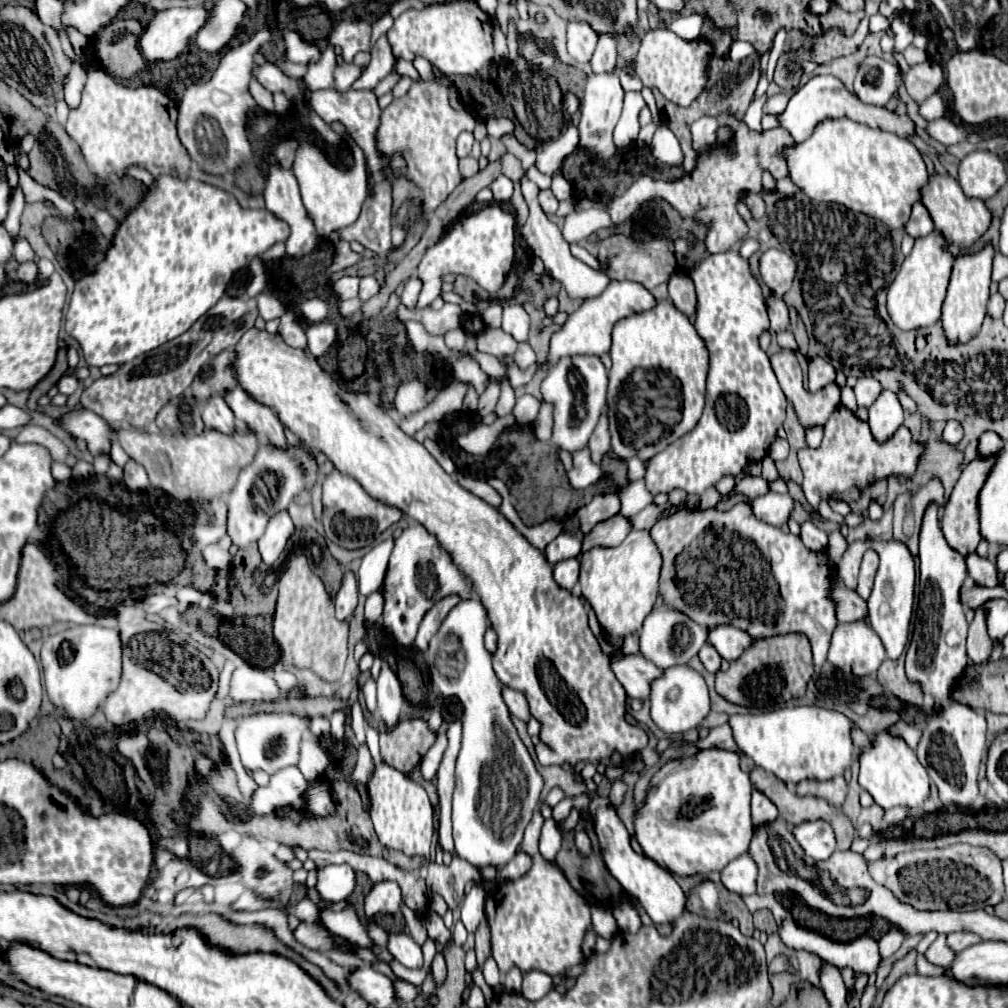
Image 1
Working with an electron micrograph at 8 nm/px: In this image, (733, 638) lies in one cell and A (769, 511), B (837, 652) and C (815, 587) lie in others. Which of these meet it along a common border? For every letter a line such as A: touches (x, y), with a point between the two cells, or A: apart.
A: apart
B: apart
C: touches (736, 627)

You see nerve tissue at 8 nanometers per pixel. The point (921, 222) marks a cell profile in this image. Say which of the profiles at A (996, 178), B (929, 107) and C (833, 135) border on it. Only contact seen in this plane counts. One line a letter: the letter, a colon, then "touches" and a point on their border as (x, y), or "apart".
A: apart
B: apart
C: touches (910, 214)

